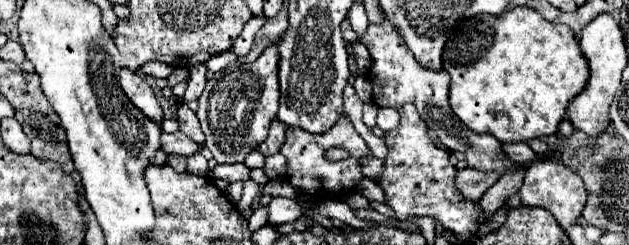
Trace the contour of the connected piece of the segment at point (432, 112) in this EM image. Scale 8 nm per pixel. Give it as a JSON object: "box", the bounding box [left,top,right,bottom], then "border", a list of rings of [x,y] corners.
{"box":[358,16,516,174],"border":[[[386,16],[380,24],[368,24],[368,30],[364,34],[358,36],[358,40],[368,48],[370,52],[370,70],[368,70],[368,78],[374,84],[374,96],[372,102],[376,106],[392,106],[392,108],[400,108],[402,104],[410,102],[416,106],[420,118],[428,124],[430,130],[436,132],[436,136],[440,138],[440,142],[448,148],[448,150],[456,150],[456,152],[464,152],[466,162],[470,168],[474,170],[482,170],[482,172],[498,172],[498,174],[506,174],[516,170],[516,162],[512,162],[502,150],[500,150],[500,142],[494,136],[488,134],[474,134],[472,130],[464,128],[464,124],[454,116],[450,104],[448,104],[448,84],[450,84],[450,76],[444,70],[428,70],[424,66],[420,66],[412,52],[408,50],[408,46],[404,44],[402,36],[392,28],[392,24],[388,24]]]}

